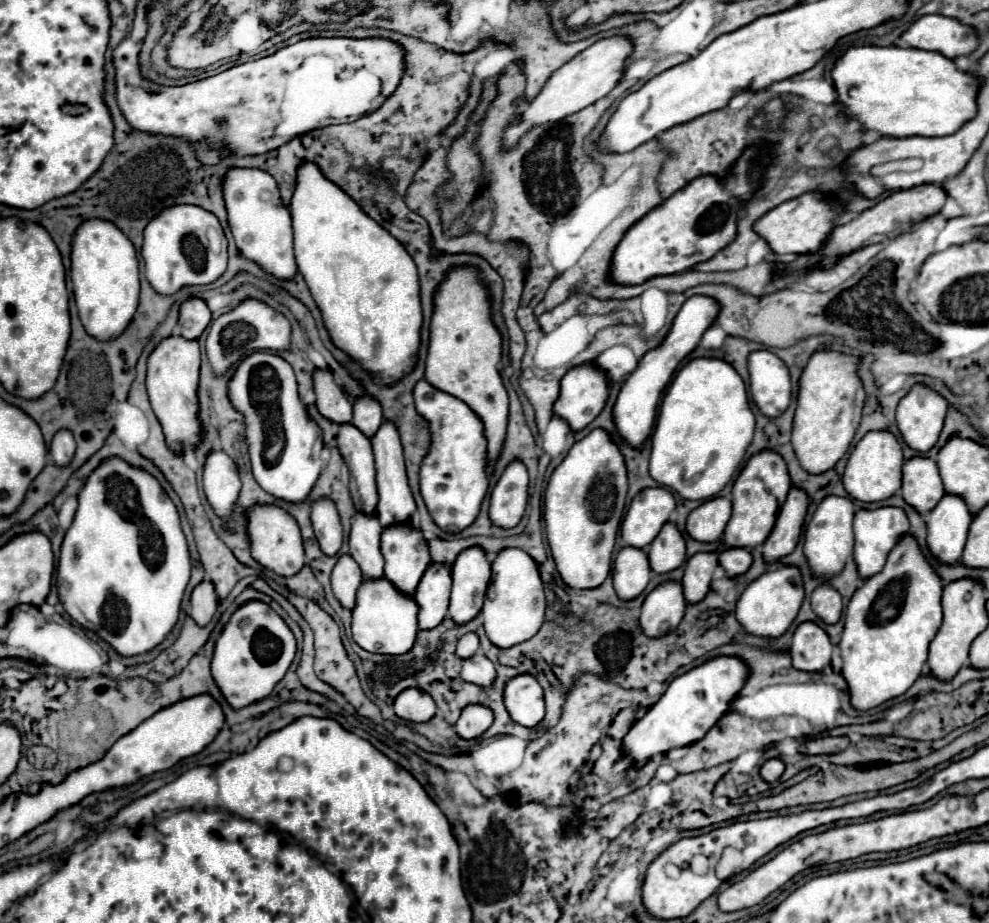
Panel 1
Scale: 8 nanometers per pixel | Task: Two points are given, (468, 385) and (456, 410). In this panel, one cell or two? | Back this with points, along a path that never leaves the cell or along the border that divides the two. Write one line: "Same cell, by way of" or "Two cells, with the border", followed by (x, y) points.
Two cells, with the border (427, 381), (434, 389), (448, 393), (448, 395), (452, 395), (452, 397), (456, 397), (456, 399), (466, 403), (482, 420), (486, 437)

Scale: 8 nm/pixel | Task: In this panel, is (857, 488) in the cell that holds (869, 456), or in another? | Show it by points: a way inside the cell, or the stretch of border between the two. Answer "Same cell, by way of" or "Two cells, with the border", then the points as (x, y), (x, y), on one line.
Same cell, by way of (862, 470)

